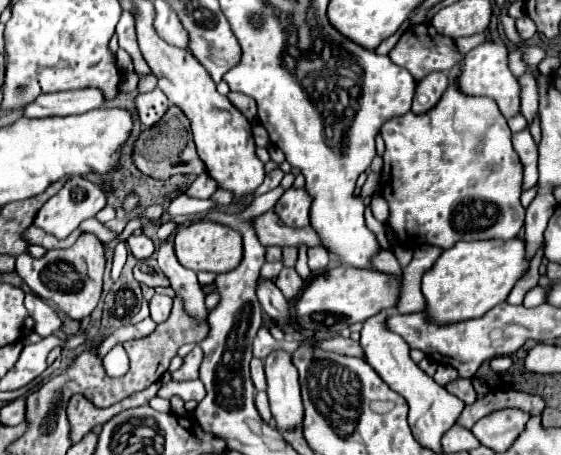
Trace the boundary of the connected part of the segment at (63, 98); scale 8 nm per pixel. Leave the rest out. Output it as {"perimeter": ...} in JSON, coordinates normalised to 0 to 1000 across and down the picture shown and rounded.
{"perimeter":[[[148,193],[127,202],[98,202],[77,207],[62,229],[48,233],[45,255],[52,259],[80,259],[80,255],[119,255],[119,251],[148,251],[187,229],[187,211],[173,193]]]}

